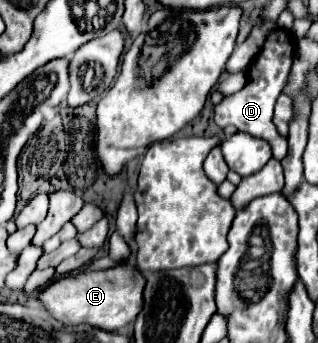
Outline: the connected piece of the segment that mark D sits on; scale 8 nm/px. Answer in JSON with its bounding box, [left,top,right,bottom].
[214,28,296,160]

